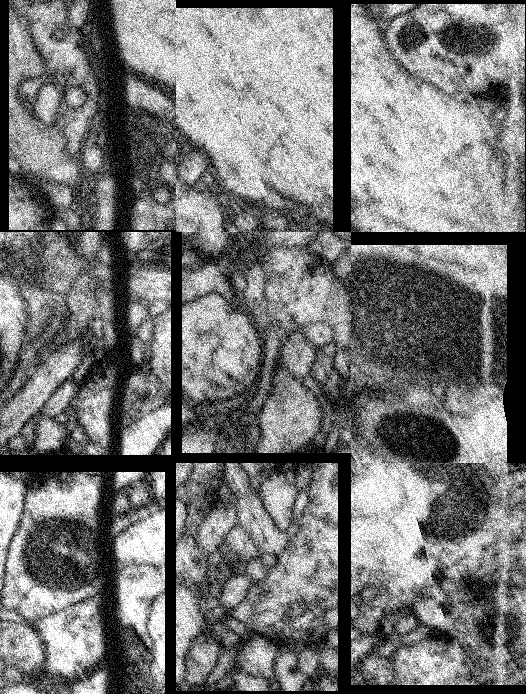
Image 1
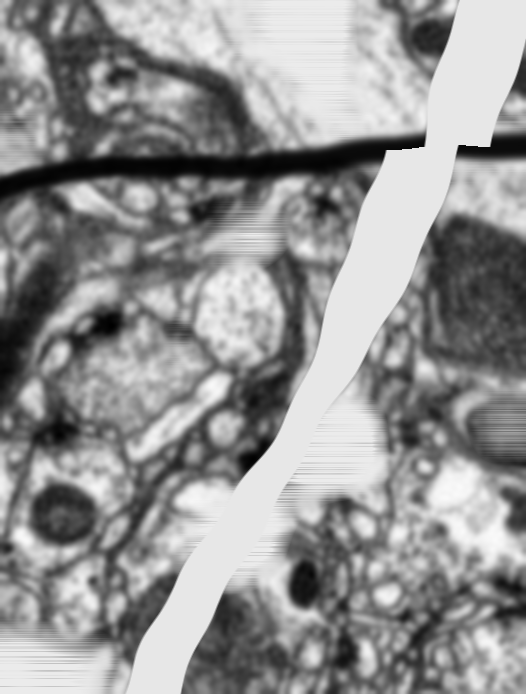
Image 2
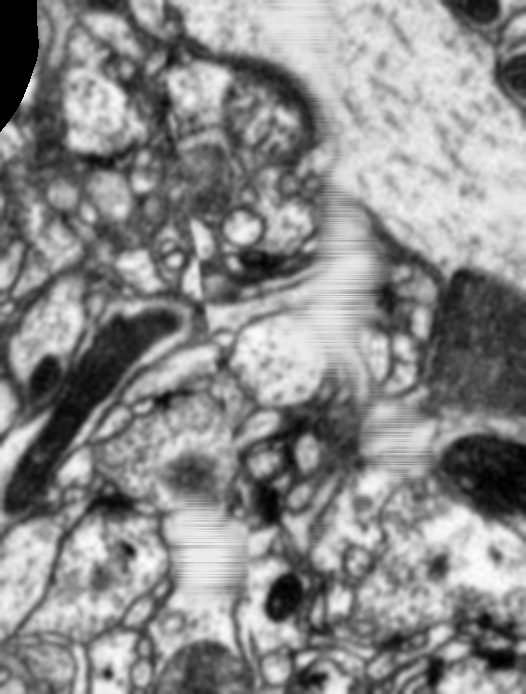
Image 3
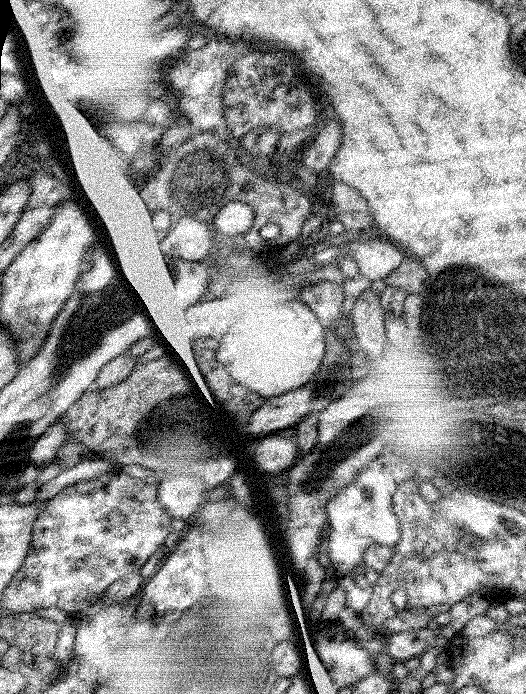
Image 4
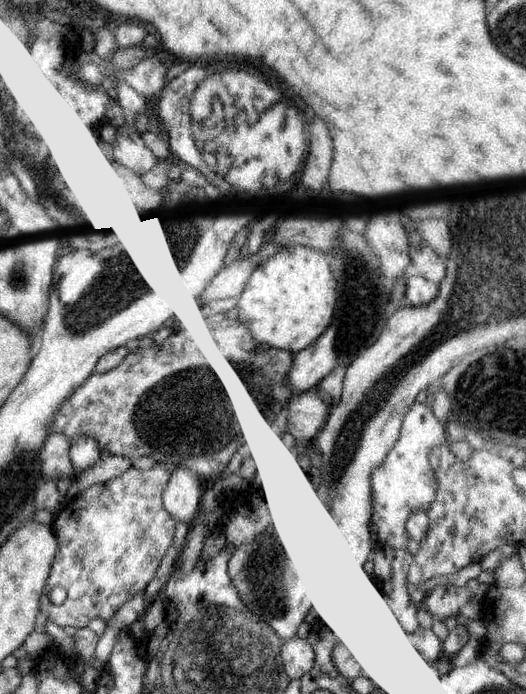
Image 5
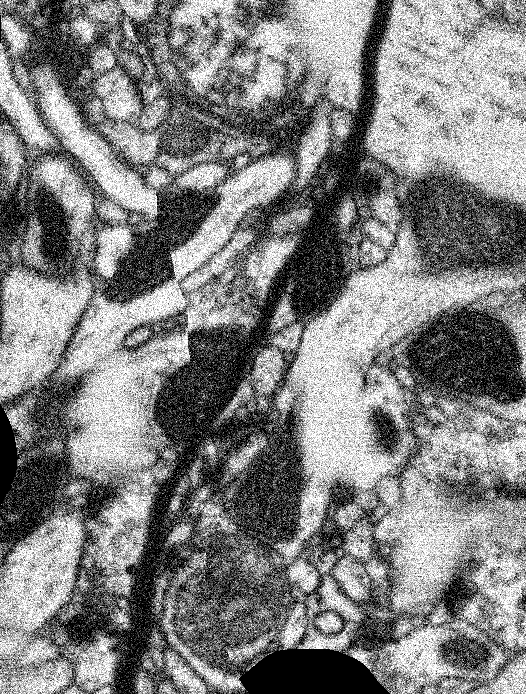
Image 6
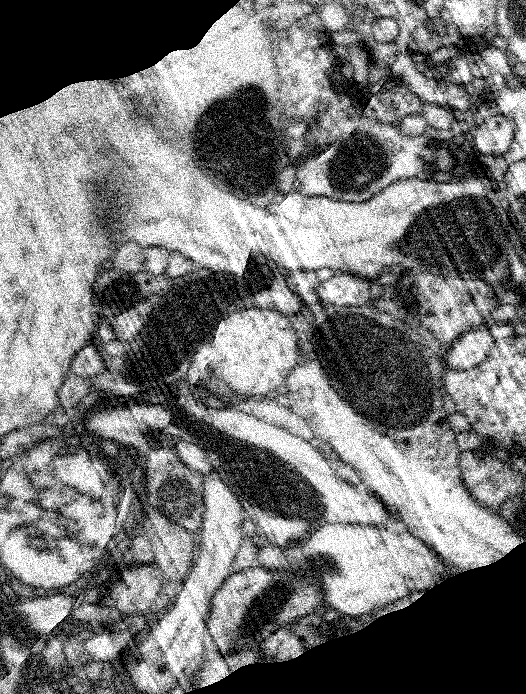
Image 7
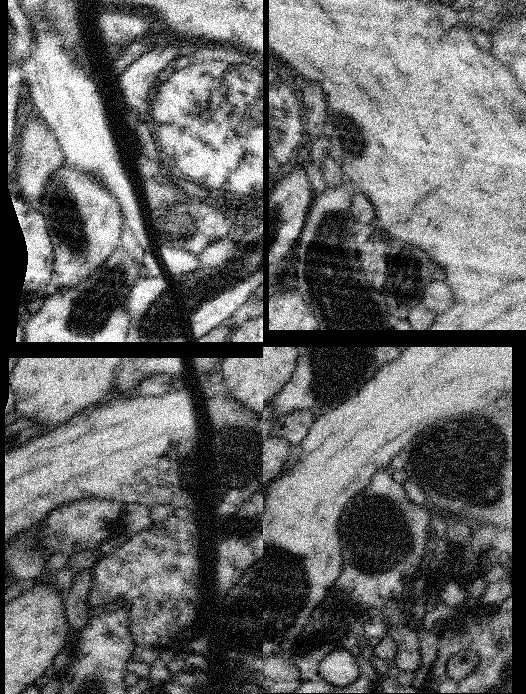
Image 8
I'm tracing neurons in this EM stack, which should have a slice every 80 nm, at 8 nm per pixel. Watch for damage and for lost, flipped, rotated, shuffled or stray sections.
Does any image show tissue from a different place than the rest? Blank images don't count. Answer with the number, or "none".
none

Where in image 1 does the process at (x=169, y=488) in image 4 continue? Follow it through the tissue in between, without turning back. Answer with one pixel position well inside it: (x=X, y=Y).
(x=137, y=444)

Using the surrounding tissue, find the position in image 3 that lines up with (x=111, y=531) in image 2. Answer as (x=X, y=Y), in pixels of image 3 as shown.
(x=144, y=600)

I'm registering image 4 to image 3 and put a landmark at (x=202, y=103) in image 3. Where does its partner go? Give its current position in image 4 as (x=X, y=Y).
(x=211, y=90)

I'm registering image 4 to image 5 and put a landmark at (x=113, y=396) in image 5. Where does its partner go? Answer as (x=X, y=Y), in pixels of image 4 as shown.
(x=113, y=404)

